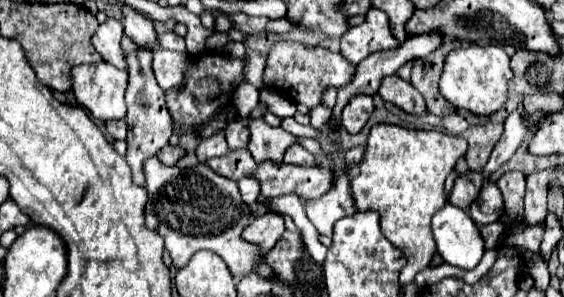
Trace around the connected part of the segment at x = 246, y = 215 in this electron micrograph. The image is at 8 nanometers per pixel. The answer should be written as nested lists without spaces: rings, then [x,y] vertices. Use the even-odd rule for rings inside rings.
[[[155,156],[145,162],[143,170],[149,192],[145,206],[147,228],[157,230],[157,234],[165,238],[165,248],[169,250],[175,268],[183,268],[197,250],[211,250],[225,260],[233,276],[245,276],[249,272],[271,276],[257,246],[241,240],[241,230],[253,220],[253,216],[239,196],[237,182],[215,174],[205,164],[181,170],[177,166],[163,166]]]

